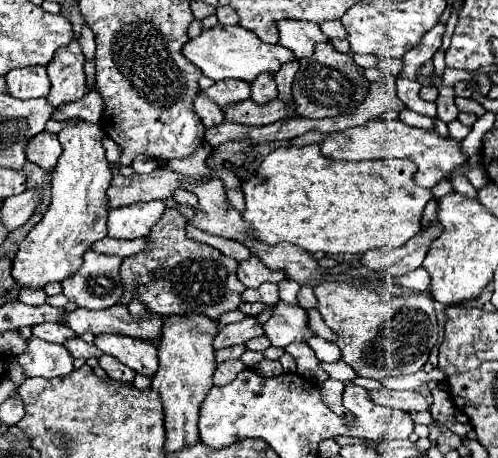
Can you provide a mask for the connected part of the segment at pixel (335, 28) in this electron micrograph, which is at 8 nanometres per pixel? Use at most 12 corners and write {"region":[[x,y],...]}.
{"region":[[326,20],[320,30],[326,38],[346,38],[340,20]]}

